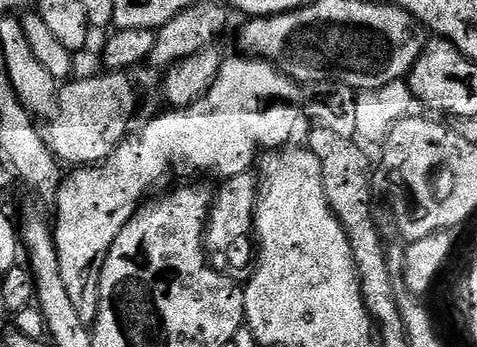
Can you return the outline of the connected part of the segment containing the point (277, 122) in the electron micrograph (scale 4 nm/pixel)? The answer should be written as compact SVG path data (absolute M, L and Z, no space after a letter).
M225 58L221 62L212 88L197 103L190 107L165 110L165 115L150 120L141 129L140 135L125 138L111 159L78 167L65 174L54 204L54 234L66 294L70 296L70 301L74 301L74 309L78 309L78 317L82 317L84 323L92 325L96 321L100 304L100 270L104 268L108 250L114 245L118 233L122 233L124 226L134 218L136 210L153 194L151 191L162 186L171 177L172 171L181 175L184 181L195 180L192 179L195 175L213 175L216 181L247 175L253 170L261 152L287 148L297 142L296 134L305 130L304 91L301 84L295 83L276 64L267 63L265 59L235 58Z

